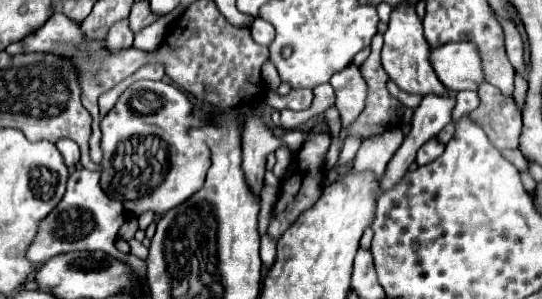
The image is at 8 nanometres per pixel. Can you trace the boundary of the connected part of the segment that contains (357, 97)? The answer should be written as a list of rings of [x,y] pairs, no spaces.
[[[350,63],[340,73],[332,75],[330,85],[336,91],[336,107],[340,111],[340,119],[342,119],[342,127],[344,127],[340,135],[346,137],[346,127],[364,109],[368,87],[366,87],[366,81],[364,81],[358,65],[354,65],[354,63]]]

